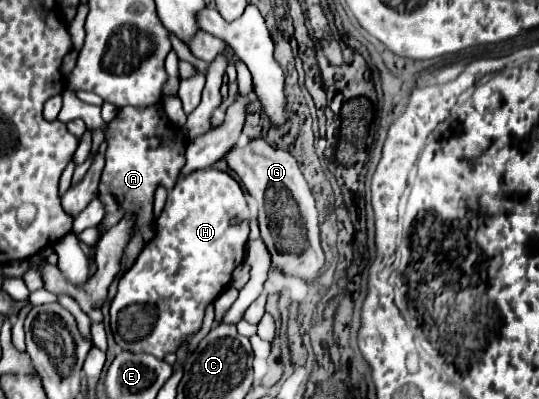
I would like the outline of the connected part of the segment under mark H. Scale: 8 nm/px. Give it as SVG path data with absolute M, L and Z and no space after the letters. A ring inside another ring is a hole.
M208 168L178 180L168 194L162 216L156 220L156 236L148 242L148 246L144 246L134 266L124 272L118 282L118 292L110 304L114 340L120 350L164 358L166 354L176 352L190 336L194 336L202 328L206 306L230 286L234 268L242 264L248 232L250 210L240 184L230 174ZM232 218L238 218L240 222L232 224Z

